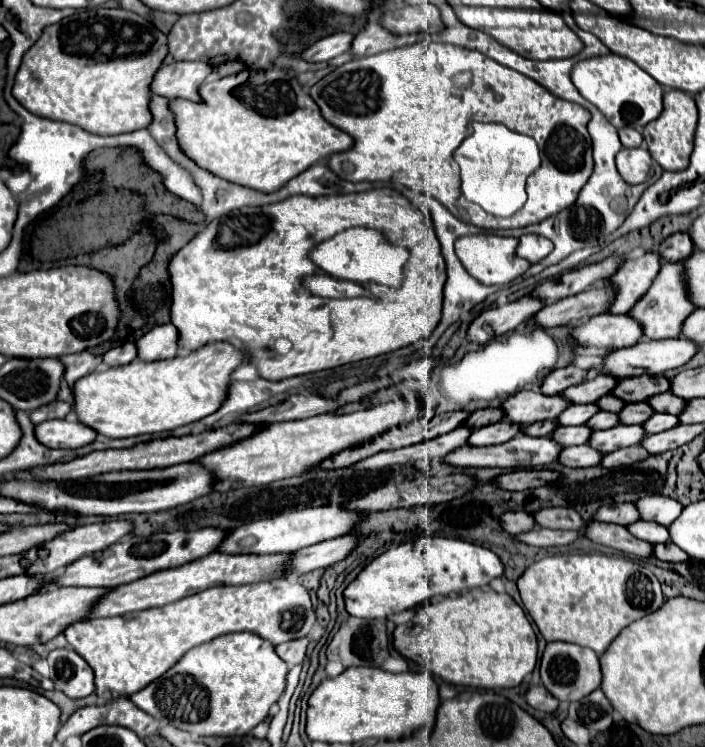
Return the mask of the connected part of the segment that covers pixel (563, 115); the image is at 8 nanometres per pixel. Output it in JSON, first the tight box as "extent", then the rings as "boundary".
{"extent":[309,40,593,230],"boundary":[[[421,40],[421,42],[413,44],[413,46],[403,46],[403,48],[399,48],[399,50],[387,50],[387,52],[379,52],[379,54],[373,54],[373,56],[355,58],[355,60],[351,60],[351,62],[347,62],[347,64],[335,68],[333,72],[329,72],[325,78],[321,78],[321,80],[311,88],[309,94],[311,94],[311,98],[319,104],[319,108],[321,108],[321,112],[323,112],[323,116],[325,116],[327,122],[331,122],[333,126],[341,128],[341,130],[347,132],[351,138],[355,138],[355,146],[353,146],[351,150],[341,152],[341,154],[335,154],[335,156],[329,158],[329,162],[327,162],[329,168],[331,168],[339,178],[351,180],[351,182],[389,182],[389,174],[393,174],[393,178],[391,178],[393,184],[403,184],[403,186],[409,188],[405,189],[406,187],[402,187],[404,191],[407,191],[405,196],[410,196],[412,191],[412,194],[419,196],[419,204],[420,199],[424,196],[433,196],[433,198],[437,198],[443,206],[447,206],[449,212],[453,212],[457,218],[461,218],[461,212],[459,212],[459,200],[461,200],[461,168],[459,168],[457,162],[455,162],[455,152],[461,148],[461,142],[463,142],[467,136],[471,136],[471,124],[477,122],[475,120],[479,120],[479,122],[505,124],[505,126],[507,126],[509,130],[513,130],[513,132],[527,134],[527,136],[535,138],[535,142],[539,144],[539,150],[541,150],[541,166],[527,178],[525,189],[528,198],[525,202],[525,206],[523,206],[521,210],[517,210],[517,214],[513,214],[513,216],[509,216],[509,218],[497,218],[497,216],[491,216],[491,214],[483,212],[479,206],[469,204],[469,202],[463,200],[463,218],[465,218],[467,222],[479,226],[479,228],[485,228],[485,230],[523,228],[523,226],[529,226],[529,224],[537,224],[537,222],[541,222],[541,220],[545,220],[545,218],[549,218],[549,216],[555,216],[557,212],[561,212],[561,210],[569,208],[571,204],[575,204],[577,194],[581,192],[583,184],[587,184],[587,180],[589,180],[589,176],[591,176],[591,172],[593,172],[591,136],[589,136],[589,132],[587,132],[587,124],[589,124],[589,120],[591,120],[591,112],[587,112],[583,106],[577,106],[575,102],[565,102],[565,100],[561,100],[561,98],[553,96],[551,92],[547,92],[547,88],[543,88],[543,86],[537,84],[535,80],[531,80],[531,78],[527,78],[527,76],[523,76],[523,74],[519,74],[519,72],[515,72],[515,70],[509,70],[507,66],[501,66],[501,64],[497,64],[495,60],[491,60],[491,58],[487,58],[487,56],[475,52],[475,50],[465,50],[465,48],[461,48],[461,46]]]}

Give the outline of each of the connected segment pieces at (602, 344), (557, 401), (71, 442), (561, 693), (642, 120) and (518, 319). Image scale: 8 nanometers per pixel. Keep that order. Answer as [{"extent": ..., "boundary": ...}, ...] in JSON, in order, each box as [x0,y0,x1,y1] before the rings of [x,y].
[{"extent":[571,314,643,356],"boundary":[[[599,314],[575,326],[571,334],[577,340],[577,354],[607,356],[607,352],[635,346],[643,338],[643,326],[631,316]]]},{"extent":[501,390,571,426],"boundary":[[[521,390],[509,396],[501,408],[511,422],[527,426],[541,420],[557,420],[559,412],[563,412],[569,404],[571,402],[563,396],[545,396],[541,392]]]},{"extent":[35,420,97,448],"boundary":[[[47,420],[35,428],[35,434],[37,440],[49,448],[81,448],[83,444],[91,444],[91,440],[97,438],[93,428],[67,420]]]},{"extent":[541,642,601,702],"boundary":[[[549,642],[541,658],[541,682],[557,698],[565,702],[575,702],[591,694],[601,686],[601,666],[599,656],[591,648],[583,648],[567,642]]]},{"extent":[571,54,663,132],"boundary":[[[607,54],[607,56],[595,56],[589,60],[583,60],[573,68],[571,78],[577,90],[581,92],[581,96],[587,98],[591,104],[595,104],[607,120],[613,120],[615,128],[631,126],[641,132],[663,110],[661,84],[625,56]]]},{"extent":[469,296,547,344],"boundary":[[[525,296],[517,302],[509,302],[505,306],[491,308],[473,320],[473,324],[469,326],[469,336],[477,344],[487,344],[487,342],[495,340],[497,336],[503,336],[519,326],[529,324],[533,320],[533,316],[545,304],[547,302],[543,298]]]}]

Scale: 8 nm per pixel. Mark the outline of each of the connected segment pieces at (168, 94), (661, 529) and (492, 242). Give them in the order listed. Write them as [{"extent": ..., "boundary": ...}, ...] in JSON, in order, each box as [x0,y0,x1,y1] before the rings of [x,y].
[{"extent":[151,62,211,102],"boundary":[[[173,62],[163,64],[153,78],[151,92],[165,98],[183,98],[199,102],[199,86],[211,74],[211,66],[205,62]]]},{"extent":[627,520,669,544],"boundary":[[[639,520],[635,524],[629,524],[627,530],[639,538],[639,540],[647,540],[651,544],[665,544],[669,542],[669,532],[665,526],[657,524],[657,522],[645,522],[645,520]]]},{"extent":[455,234,531,284],"boundary":[[[471,234],[471,236],[457,238],[455,252],[459,260],[463,262],[463,266],[467,268],[467,272],[481,284],[509,284],[511,280],[525,274],[531,266],[529,260],[519,258],[515,254],[517,242],[519,242],[517,238],[505,238],[505,236],[495,236],[495,234]]]}]

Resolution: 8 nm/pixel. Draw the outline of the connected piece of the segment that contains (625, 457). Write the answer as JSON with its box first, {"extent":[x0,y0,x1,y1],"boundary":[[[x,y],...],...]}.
{"extent":[601,446,651,468],"boundary":[[[631,446],[631,448],[619,448],[611,454],[607,454],[601,462],[601,466],[605,468],[615,468],[615,466],[631,466],[639,460],[645,460],[647,456],[651,456],[647,450],[643,450],[641,446]]]}

